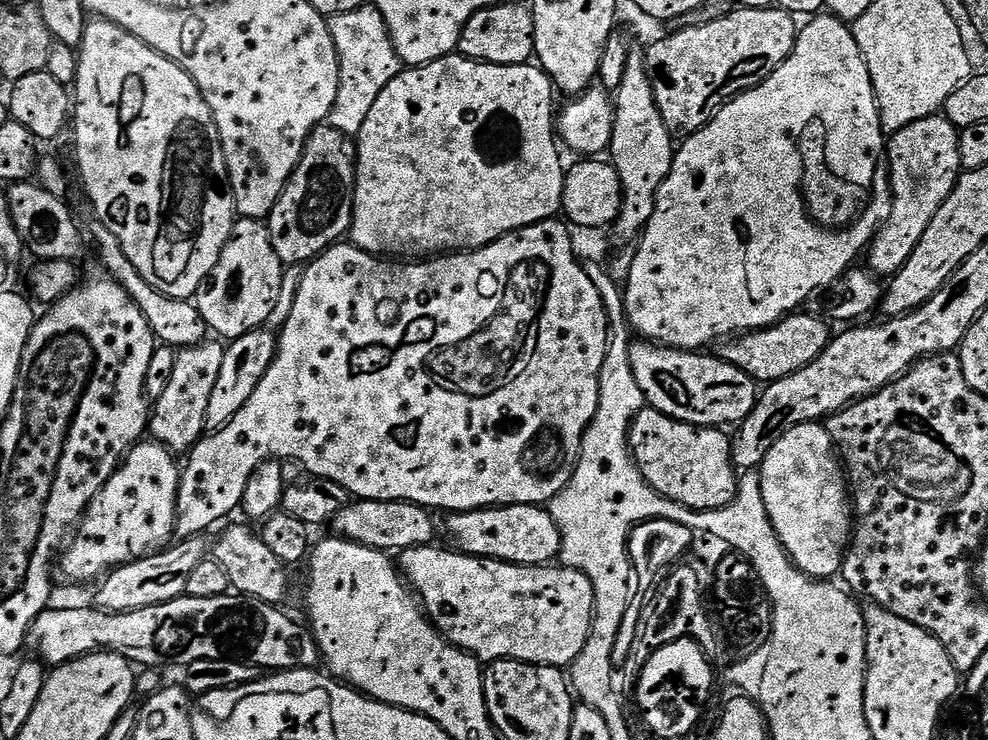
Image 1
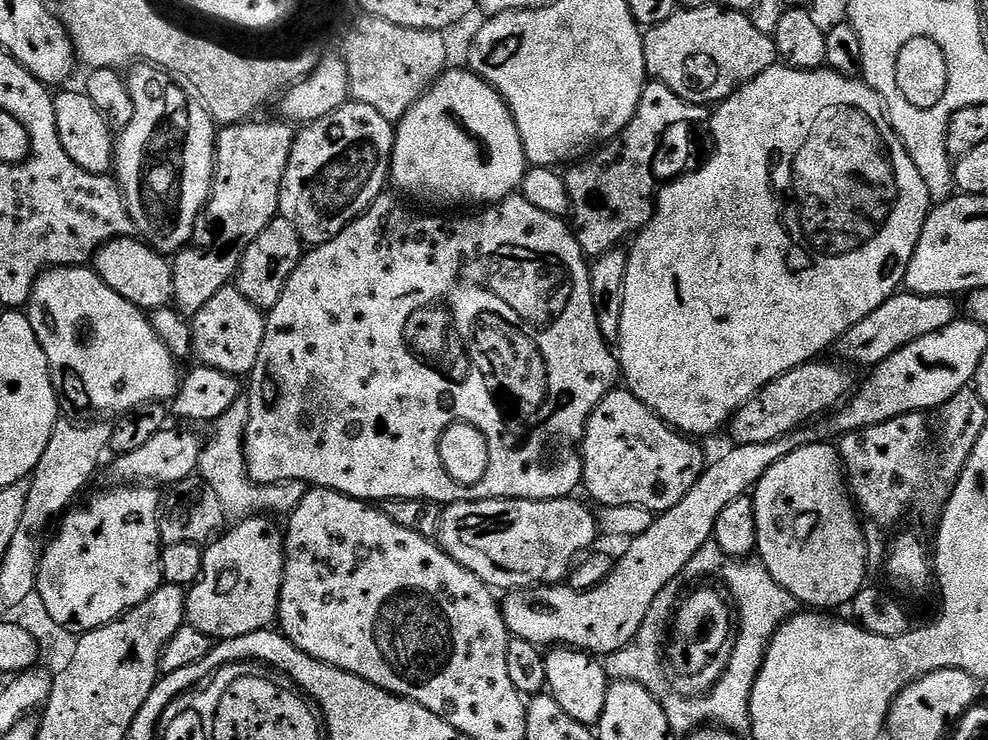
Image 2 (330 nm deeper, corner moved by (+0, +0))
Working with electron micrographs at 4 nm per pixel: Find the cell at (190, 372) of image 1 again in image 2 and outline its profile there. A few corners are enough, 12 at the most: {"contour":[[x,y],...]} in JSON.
{"contour":[[235,286],[191,317],[192,356],[247,377],[265,313]]}

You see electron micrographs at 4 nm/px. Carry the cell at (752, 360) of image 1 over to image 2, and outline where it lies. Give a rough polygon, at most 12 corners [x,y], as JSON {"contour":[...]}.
{"contour":[[907,290],[850,326],[841,361],[880,364],[958,318],[952,296]]}

